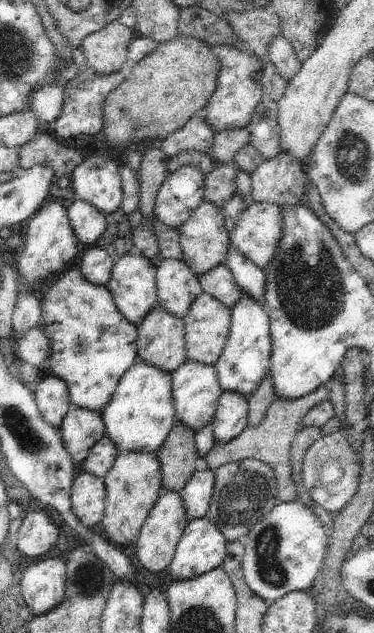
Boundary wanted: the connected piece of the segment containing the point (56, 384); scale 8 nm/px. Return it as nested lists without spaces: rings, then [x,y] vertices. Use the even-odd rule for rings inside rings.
[[[56,376],[46,377],[39,379],[31,388],[40,417],[59,431],[64,417],[70,411],[71,401],[66,381]]]

